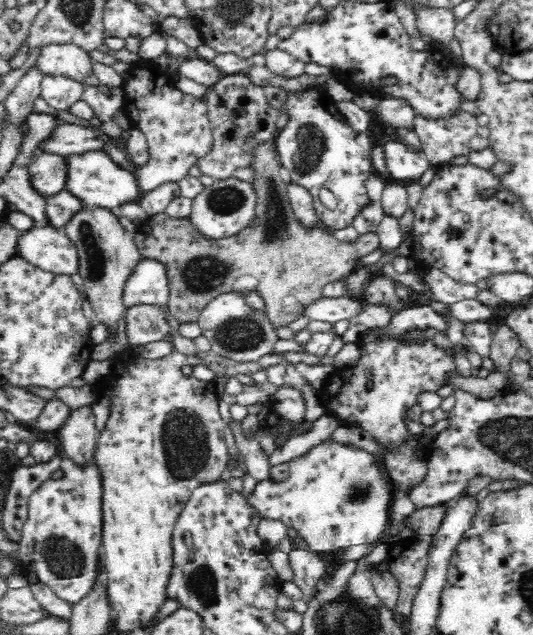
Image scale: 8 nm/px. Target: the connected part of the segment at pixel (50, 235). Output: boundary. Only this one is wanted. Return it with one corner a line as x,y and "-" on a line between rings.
51,225
32,227
17,237
17,256
30,265
60,275
77,273
76,246
61,230

